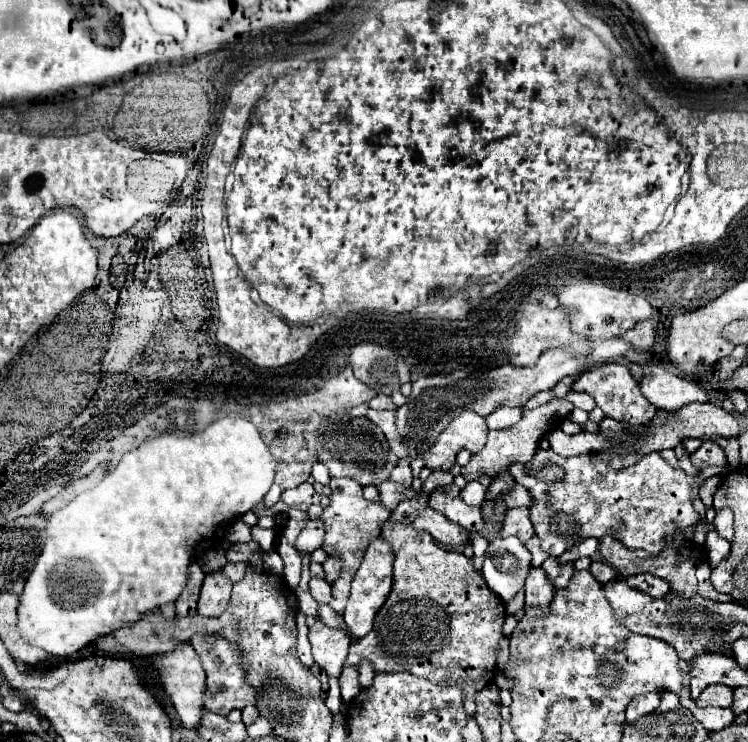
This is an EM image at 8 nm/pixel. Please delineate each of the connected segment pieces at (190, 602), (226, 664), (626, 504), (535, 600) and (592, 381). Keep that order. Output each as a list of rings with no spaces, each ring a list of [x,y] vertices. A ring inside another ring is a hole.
[[[196,562],[190,564],[188,568],[188,582],[184,592],[178,596],[176,600],[176,616],[194,616],[196,614],[196,606],[198,606],[198,594],[202,588],[202,580],[204,580],[204,572],[200,570],[200,566]]]
[[[194,634],[190,638],[192,648],[196,650],[196,654],[202,660],[202,668],[206,672],[206,694],[204,694],[204,708],[208,712],[216,712],[216,714],[224,714],[228,716],[230,710],[234,708],[246,708],[246,706],[254,706],[256,704],[256,688],[252,684],[248,684],[248,676],[246,676],[246,668],[244,664],[244,652],[234,646],[230,640],[226,640],[222,634]]]
[[[538,448],[530,462],[510,464],[508,472],[512,474],[512,478],[532,494],[534,502],[530,506],[530,520],[534,524],[536,536],[542,540],[542,550],[548,552],[552,558],[562,556],[568,548],[580,544],[586,538],[604,540],[604,536],[608,534],[612,534],[628,550],[646,550],[648,554],[658,556],[670,534],[680,534],[692,524],[698,524],[702,520],[702,516],[694,510],[694,498],[698,498],[698,490],[706,482],[702,476],[706,468],[696,470],[696,474],[686,474],[680,468],[672,468],[658,452],[652,452],[652,454],[644,454],[630,468],[614,470],[612,466],[608,466],[610,456],[612,454],[606,454],[606,452],[590,452],[584,456],[564,458],[552,450]],[[540,464],[558,464],[564,470],[564,478],[556,482],[544,482],[536,478],[534,472],[540,470]]]
[[[532,568],[526,584],[526,606],[530,608],[540,608],[540,612],[548,612],[548,606],[554,598],[554,588],[546,578],[546,572],[542,568]]]
[[[604,364],[604,368],[594,368],[592,372],[586,372],[580,380],[576,380],[570,388],[572,392],[588,392],[596,400],[596,404],[604,410],[608,418],[614,418],[618,422],[630,422],[636,426],[642,426],[650,422],[656,414],[656,406],[652,406],[644,394],[640,392],[638,382],[632,378],[626,364]]]

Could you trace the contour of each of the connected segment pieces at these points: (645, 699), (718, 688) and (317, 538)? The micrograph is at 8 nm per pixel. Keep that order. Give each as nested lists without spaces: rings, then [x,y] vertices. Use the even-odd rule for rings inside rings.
[[[654,692],[638,694],[638,696],[632,698],[632,702],[630,702],[628,708],[626,708],[626,720],[632,724],[632,722],[636,722],[638,718],[654,712],[658,706],[660,706],[660,696],[658,696],[658,694],[654,694]]]
[[[712,684],[708,686],[700,698],[696,700],[698,706],[720,706],[720,708],[728,708],[732,706],[732,690],[728,686],[722,684]]]
[[[310,520],[306,524],[306,528],[302,530],[302,534],[298,536],[294,547],[300,554],[303,551],[312,554],[316,548],[322,546],[322,538],[324,538],[324,524],[322,524],[322,520]]]

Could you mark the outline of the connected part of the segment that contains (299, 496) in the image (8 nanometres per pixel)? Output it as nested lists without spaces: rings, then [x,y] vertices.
[[[304,482],[304,484],[296,486],[296,488],[284,490],[280,500],[282,500],[286,506],[290,506],[290,508],[298,508],[298,510],[306,512],[306,510],[312,506],[312,496],[314,496],[314,488],[312,488],[312,484]]]

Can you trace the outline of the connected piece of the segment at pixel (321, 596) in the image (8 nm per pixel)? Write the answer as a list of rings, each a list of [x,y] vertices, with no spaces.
[[[318,578],[310,580],[310,592],[316,598],[316,602],[322,602],[322,604],[328,604],[328,600],[332,596],[330,594],[330,584],[326,580],[318,580]]]

